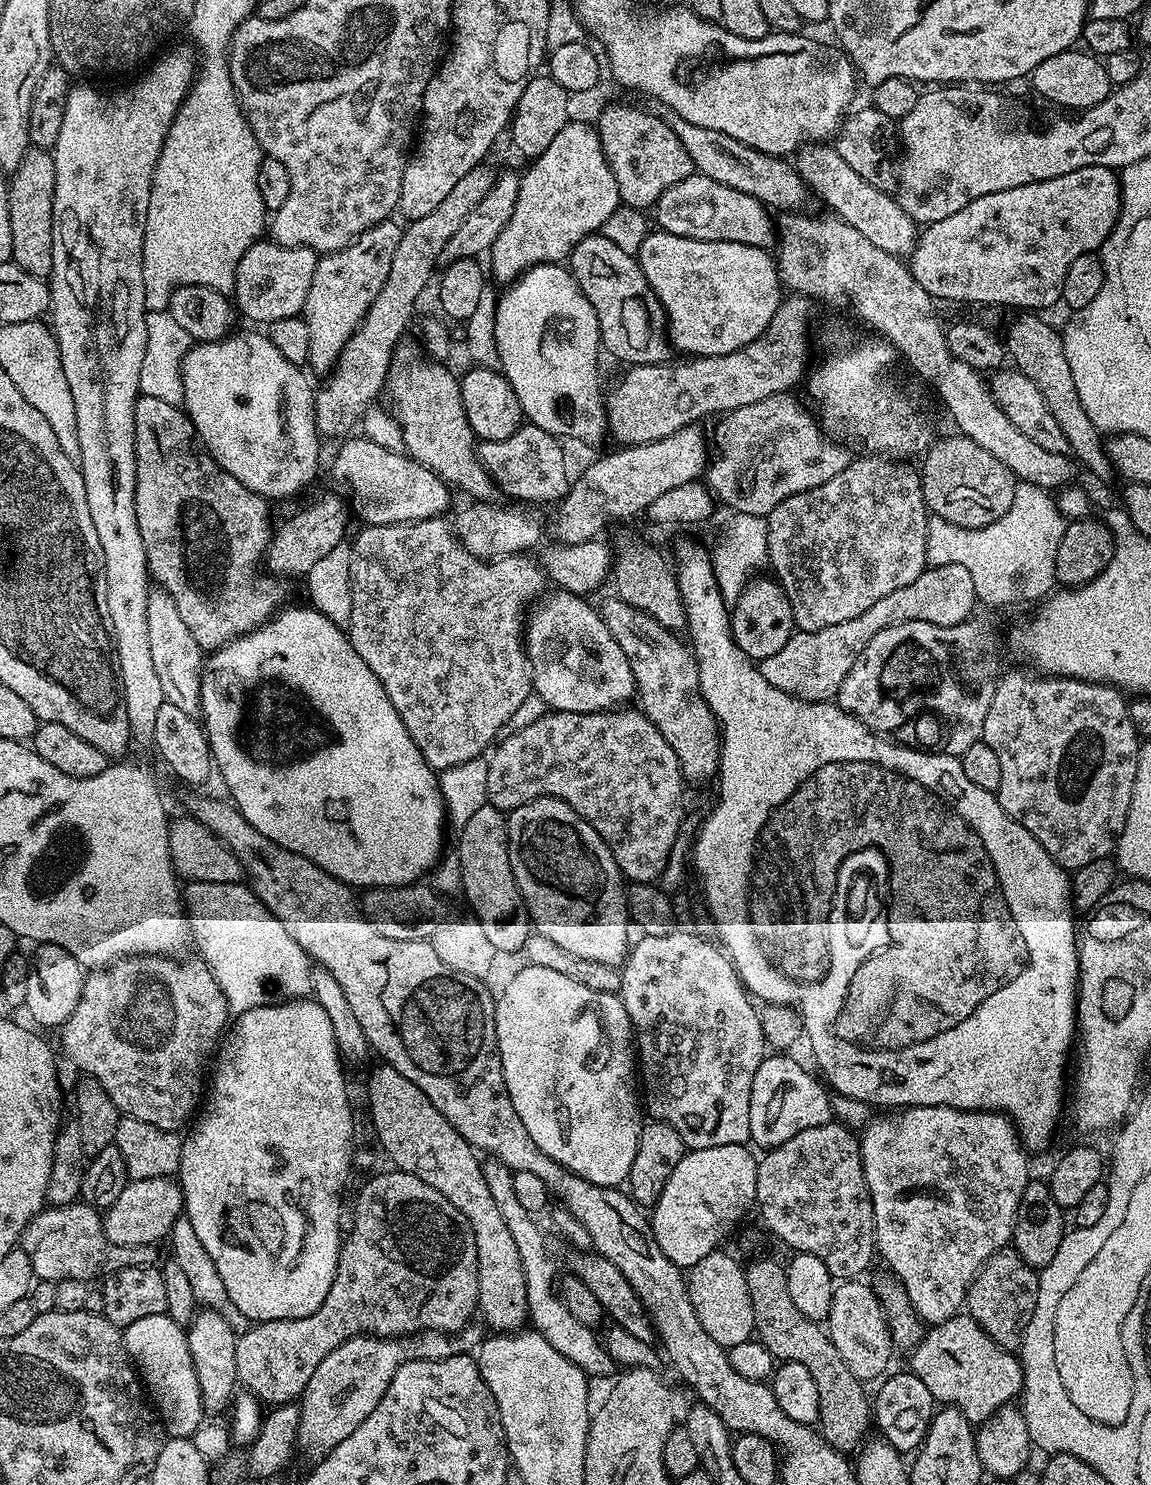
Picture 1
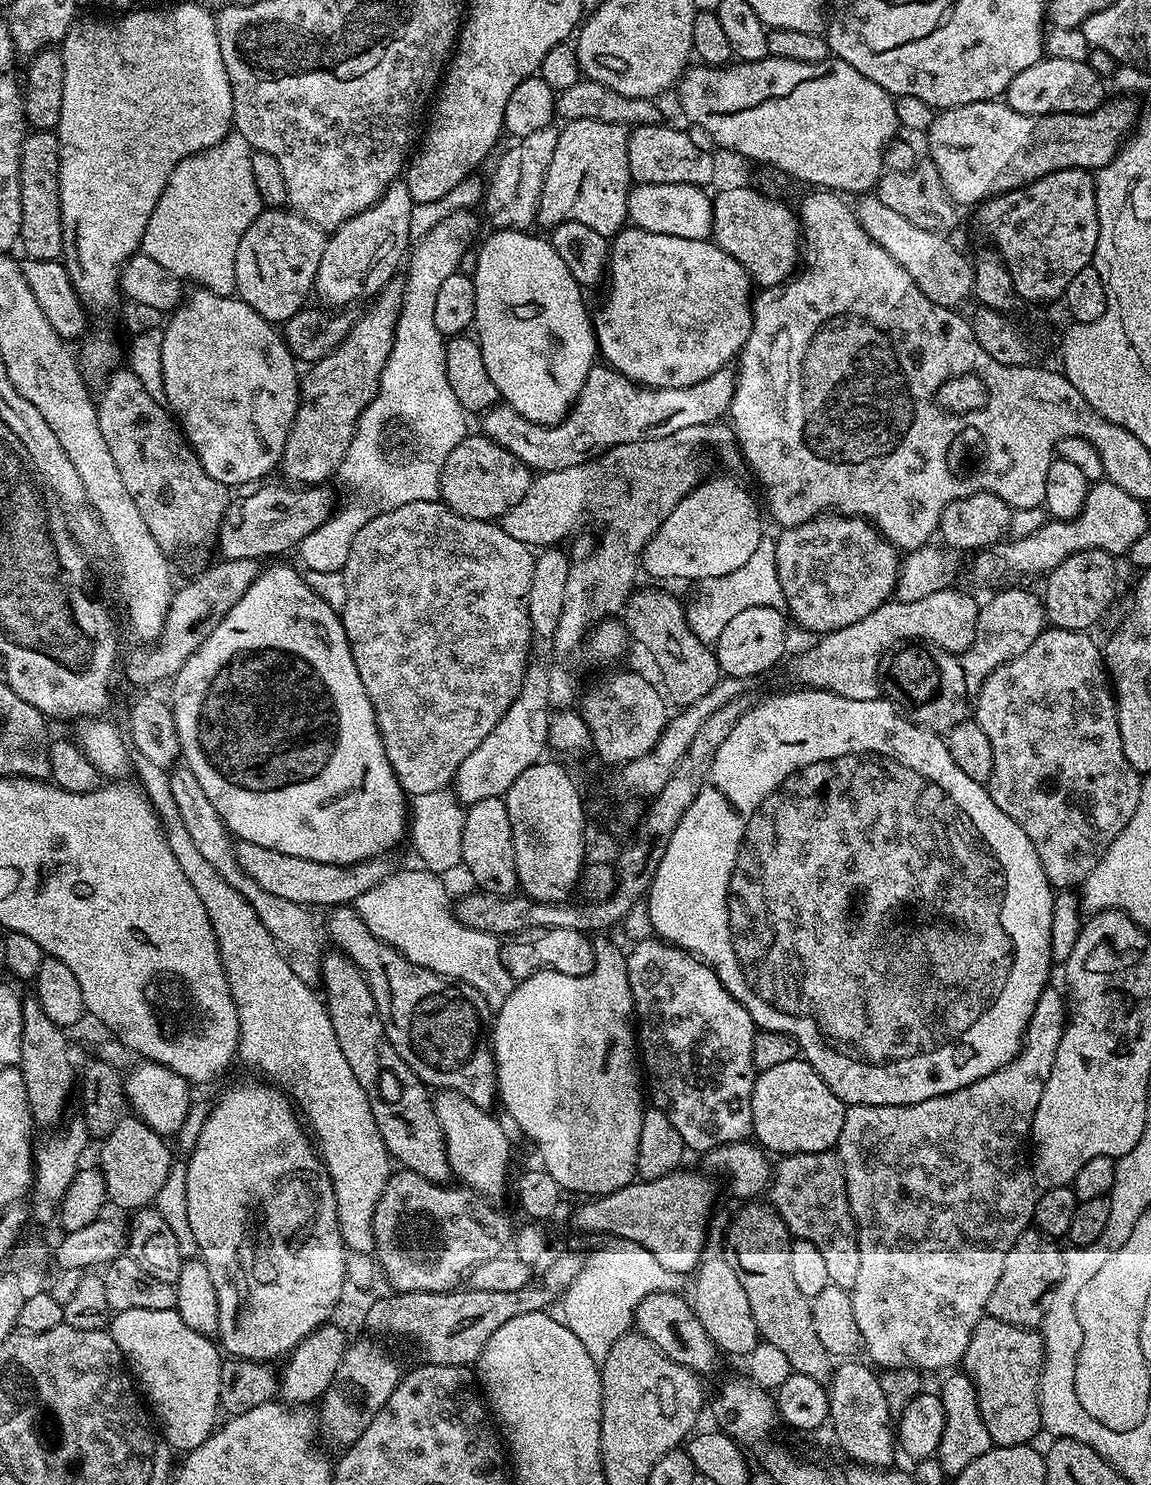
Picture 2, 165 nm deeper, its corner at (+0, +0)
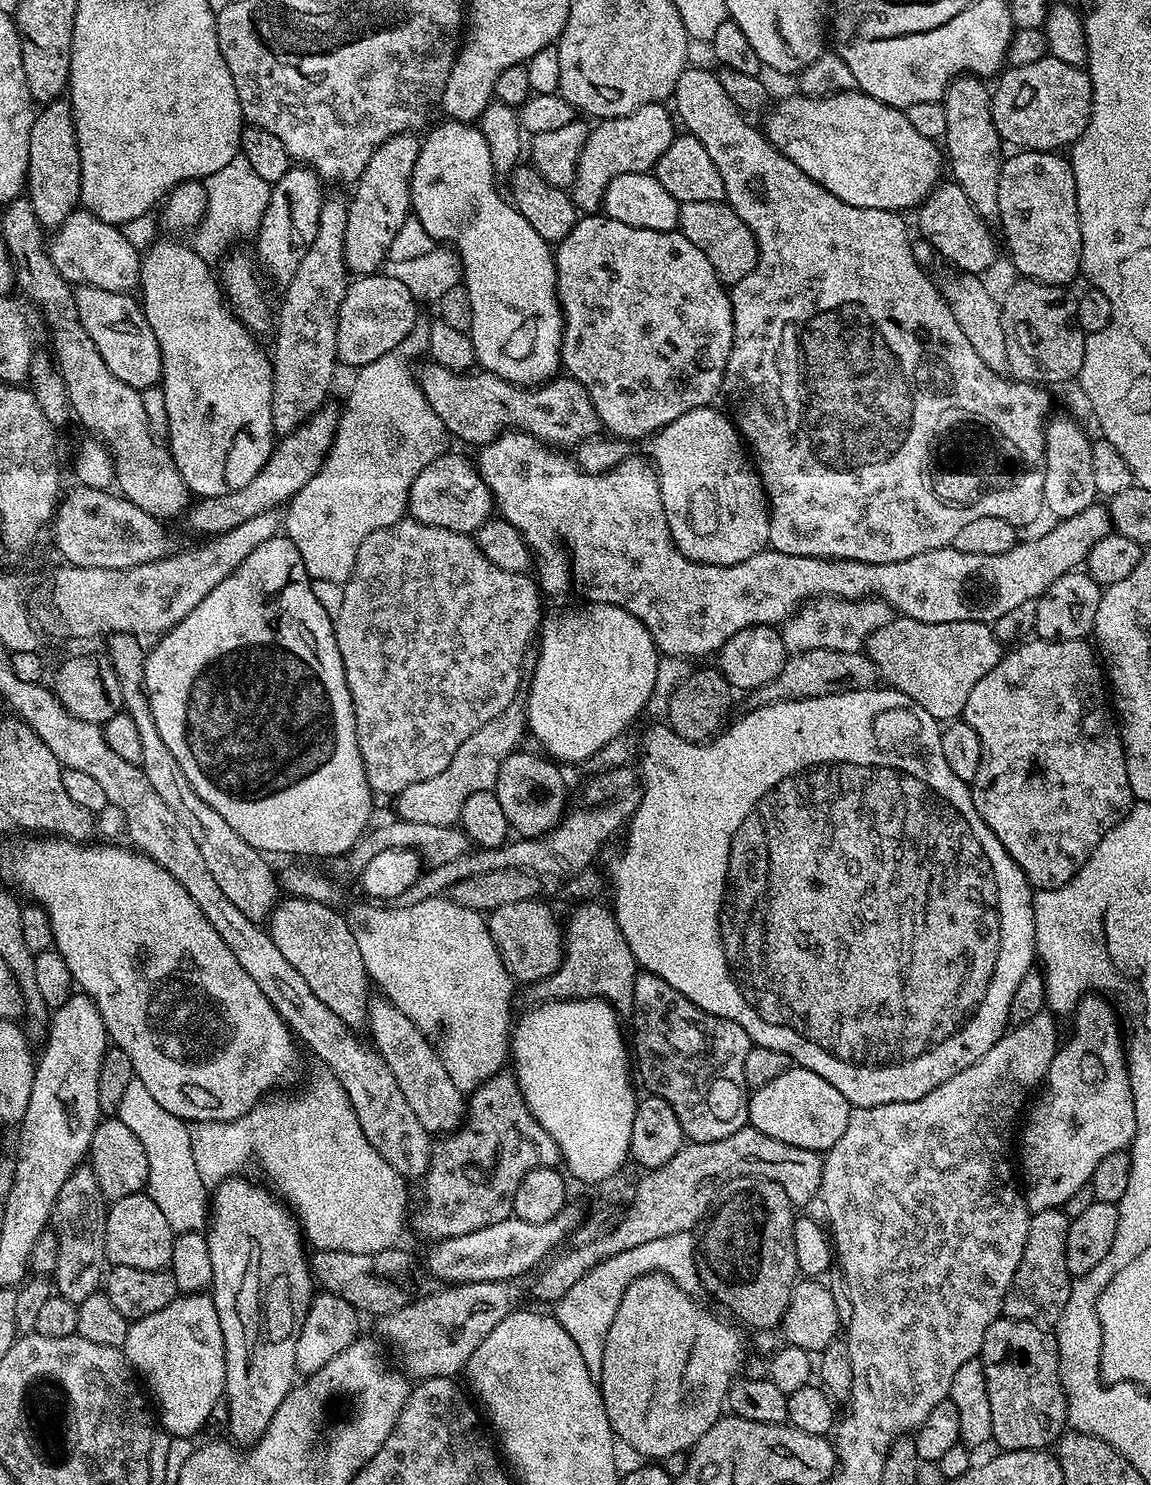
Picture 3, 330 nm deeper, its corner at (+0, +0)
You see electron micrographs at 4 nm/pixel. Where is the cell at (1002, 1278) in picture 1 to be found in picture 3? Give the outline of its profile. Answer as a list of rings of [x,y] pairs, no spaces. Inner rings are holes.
[[[1058,1208],[1029,1215],[1022,1262],[1018,1262],[1018,1270],[1004,1299],[1003,1315],[1007,1319],[1025,1320],[1041,1326],[1047,1325],[1047,1320],[1052,1326],[1059,1323],[1060,1315],[1070,1298],[1074,1279],[1066,1270],[1066,1234],[1069,1223],[1070,1217]]]

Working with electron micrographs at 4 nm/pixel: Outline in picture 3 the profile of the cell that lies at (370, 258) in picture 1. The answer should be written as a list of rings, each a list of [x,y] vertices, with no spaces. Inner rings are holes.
[[[403,132],[382,142],[351,189],[346,218],[344,266],[353,277],[371,276],[385,267],[390,244],[410,217],[412,171],[418,162],[421,143],[421,137],[412,132]]]

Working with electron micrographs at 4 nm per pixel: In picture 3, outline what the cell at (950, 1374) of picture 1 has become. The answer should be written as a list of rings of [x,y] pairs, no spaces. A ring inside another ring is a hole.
[[[995,1320],[986,1330],[986,1338],[980,1347],[978,1359],[984,1363],[986,1394],[990,1394],[992,1438],[997,1449],[1013,1452],[1039,1448],[1048,1450],[1059,1441],[1068,1423],[1068,1399],[1060,1381],[1060,1355],[1053,1333],[1039,1324],[1025,1320]]]

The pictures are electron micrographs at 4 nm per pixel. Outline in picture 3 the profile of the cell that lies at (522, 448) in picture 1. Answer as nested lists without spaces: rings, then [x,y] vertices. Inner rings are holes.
[[[452,451],[437,456],[430,466],[426,466],[426,470],[422,470],[422,474],[418,474],[418,478],[414,478],[414,486],[410,486],[408,495],[407,515],[442,530],[474,534],[487,520],[493,519],[494,497],[480,477],[479,467]]]

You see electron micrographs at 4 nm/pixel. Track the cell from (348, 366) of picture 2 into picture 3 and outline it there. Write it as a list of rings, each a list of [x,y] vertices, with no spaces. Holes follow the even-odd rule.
[[[332,402],[325,403],[305,424],[298,426],[273,447],[266,466],[262,466],[262,470],[254,474],[254,478],[250,478],[246,487],[225,496],[205,496],[197,499],[186,512],[189,530],[197,532],[200,538],[221,536],[223,532],[234,530],[234,526],[242,526],[242,522],[254,518],[254,514],[266,514],[266,510],[277,510],[287,505],[289,500],[296,497],[298,490],[302,490],[302,486],[306,486],[306,482],[310,482],[310,478],[314,478],[314,474],[318,474],[318,470],[324,465],[324,459],[336,437],[339,421],[340,412],[337,405],[335,408]]]

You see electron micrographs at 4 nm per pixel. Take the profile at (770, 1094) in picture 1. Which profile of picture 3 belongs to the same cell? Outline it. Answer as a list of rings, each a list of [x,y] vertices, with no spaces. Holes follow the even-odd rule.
[[[791,1066],[779,1074],[772,1082],[755,1089],[748,1098],[748,1124],[758,1129],[762,1134],[770,1134],[770,1138],[778,1138],[778,1142],[786,1142],[790,1146],[805,1148],[811,1152],[827,1153],[828,1149],[842,1138],[842,1130],[846,1130],[846,1122],[850,1118],[853,1107],[826,1078],[818,1078],[810,1070],[799,1066]]]

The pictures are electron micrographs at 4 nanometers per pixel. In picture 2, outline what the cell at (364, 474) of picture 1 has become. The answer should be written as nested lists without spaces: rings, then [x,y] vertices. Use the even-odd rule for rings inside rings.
[[[260,482],[245,496],[229,499],[220,523],[218,552],[225,560],[267,561],[280,558],[283,552],[295,549],[310,534],[326,522],[334,511],[332,492],[328,486],[293,486],[288,482]]]

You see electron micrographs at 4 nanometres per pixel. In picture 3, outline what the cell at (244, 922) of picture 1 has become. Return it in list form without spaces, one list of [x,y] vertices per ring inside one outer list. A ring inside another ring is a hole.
[[[319,1070],[308,1080],[308,1085],[304,1088],[301,1096],[292,1096],[289,1100],[271,1100],[265,1098],[245,1114],[242,1118],[231,1120],[230,1122],[192,1122],[188,1124],[190,1130],[190,1150],[194,1150],[194,1167],[198,1169],[198,1174],[202,1177],[202,1182],[209,1190],[215,1190],[224,1180],[232,1176],[239,1176],[245,1170],[244,1167],[253,1160],[262,1171],[268,1175],[267,1183],[274,1189],[275,1195],[289,1209],[294,1210],[295,1219],[298,1221],[302,1236],[313,1249],[316,1250],[334,1250],[335,1252],[349,1252],[350,1254],[374,1254],[387,1248],[399,1245],[400,1235],[404,1232],[404,1214],[408,1210],[408,1188],[404,1177],[398,1175],[394,1166],[370,1146],[366,1140],[366,1134],[362,1134],[362,1126],[358,1126],[358,1114],[354,1114],[354,1106],[350,1106],[350,1098],[346,1090],[342,1090],[342,1082],[332,1072]]]

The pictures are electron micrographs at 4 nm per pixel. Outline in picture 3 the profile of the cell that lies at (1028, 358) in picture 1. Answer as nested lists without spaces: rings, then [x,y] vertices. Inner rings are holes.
[[[955,76],[944,89],[942,101],[946,110],[946,134],[942,141],[946,149],[946,164],[952,167],[951,179],[962,191],[966,198],[970,198],[970,206],[980,217],[989,222],[1000,219],[998,210],[998,178],[1002,155],[1002,141],[998,130],[994,126],[992,113],[992,92],[979,76]],[[948,147],[948,152],[947,148]]]

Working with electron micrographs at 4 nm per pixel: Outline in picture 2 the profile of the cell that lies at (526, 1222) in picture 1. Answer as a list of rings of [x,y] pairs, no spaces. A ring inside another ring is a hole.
[[[437,1091],[434,1107],[438,1126],[444,1135],[452,1176],[460,1179],[457,1181],[463,1187],[479,1192],[481,1197],[493,1198],[498,1195],[508,1180],[508,1163],[512,1160],[512,1144],[503,1126],[491,1116],[493,1113],[489,1109],[474,1106],[470,1098],[460,1096],[457,1092]]]

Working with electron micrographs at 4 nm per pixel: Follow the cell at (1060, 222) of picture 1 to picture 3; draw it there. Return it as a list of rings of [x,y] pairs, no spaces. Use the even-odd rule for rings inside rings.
[[[1016,150],[1013,156],[1003,161],[1000,166],[1000,177],[998,178],[998,210],[1000,211],[999,227],[1004,227],[1004,236],[1008,239],[1008,252],[1012,255],[1012,264],[1020,271],[1021,277],[1029,280],[1037,280],[1043,284],[1058,284],[1061,286],[1071,285],[1071,280],[1081,275],[1082,269],[1080,259],[1082,258],[1082,230],[1078,222],[1078,202],[1076,201],[1076,187],[1074,186],[1074,174],[1072,165],[1063,155],[1056,152],[1029,152],[1027,150]]]

